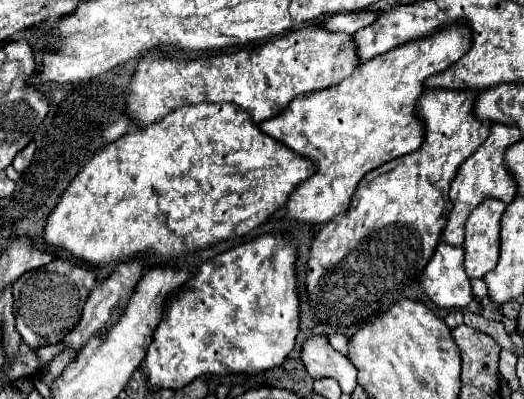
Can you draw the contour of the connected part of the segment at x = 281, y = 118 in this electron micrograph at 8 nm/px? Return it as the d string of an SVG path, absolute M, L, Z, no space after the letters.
M462 25L444 27L442 31L426 37L426 39L418 39L418 41L400 45L398 49L392 49L380 57L374 57L368 63L360 63L354 69L354 73L350 77L346 77L342 83L328 87L324 91L304 93L304 95L296 97L284 109L284 113L280 113L278 117L258 123L258 127L266 135L274 137L276 141L284 143L288 149L292 149L298 155L312 159L312 163L316 163L316 171L306 181L302 181L288 197L288 201L284 205L284 219L302 223L302 225L324 225L324 223L332 221L336 215L348 211L352 195L354 195L360 179L368 171L384 165L386 161L392 161L396 157L416 151L422 145L424 129L422 129L422 123L416 119L414 105L422 93L424 81L430 75L436 75L436 73L442 73L444 69L448 69L468 49L470 49L470 31L466 27L462 27Z

